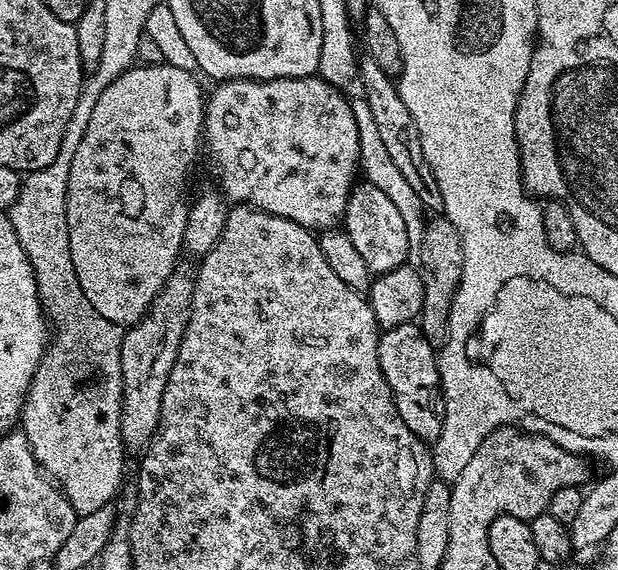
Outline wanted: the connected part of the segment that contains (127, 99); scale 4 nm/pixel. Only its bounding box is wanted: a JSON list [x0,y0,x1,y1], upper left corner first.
[67,62,205,325]

